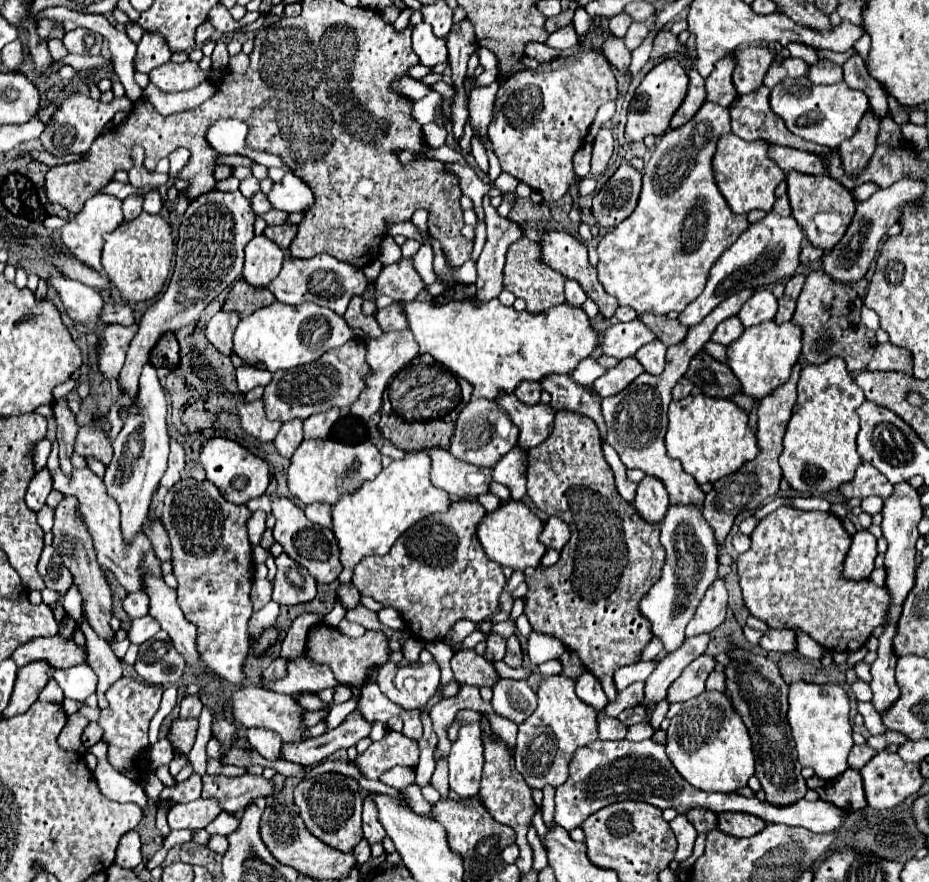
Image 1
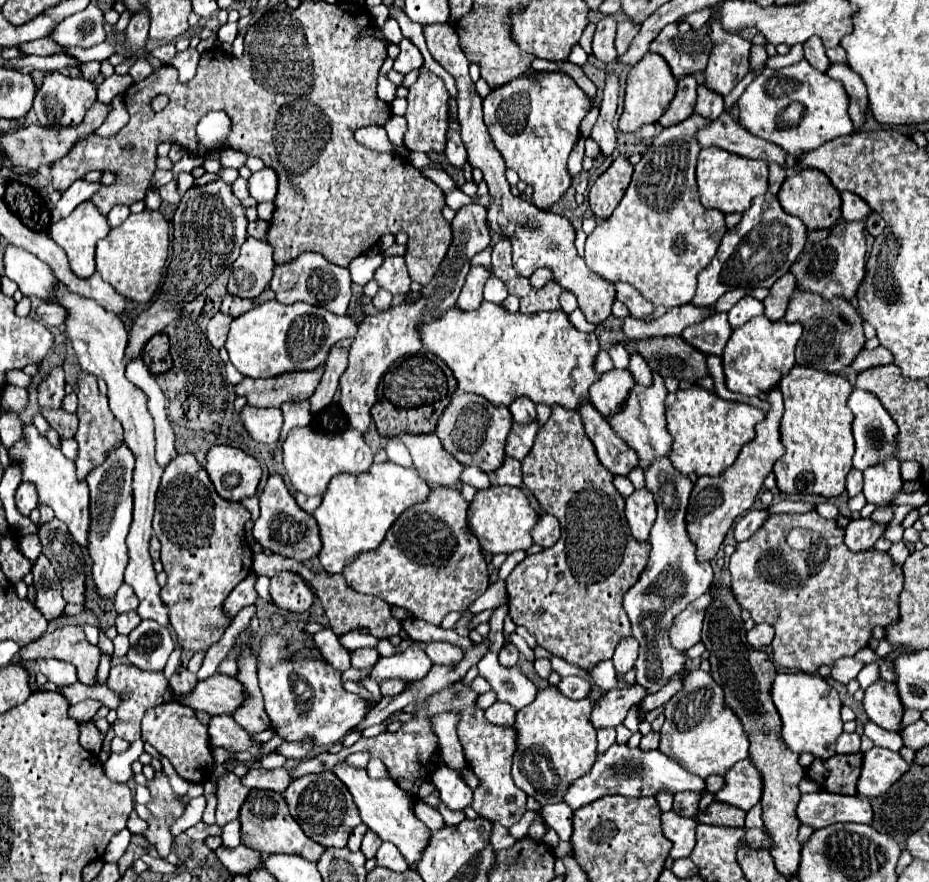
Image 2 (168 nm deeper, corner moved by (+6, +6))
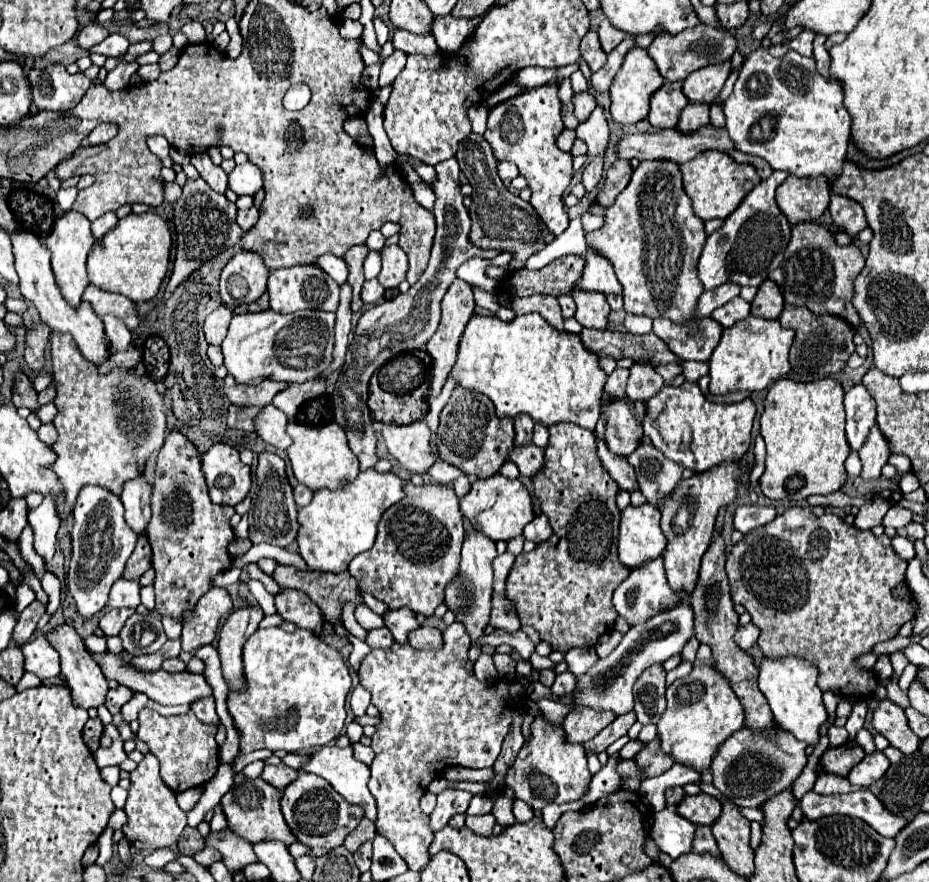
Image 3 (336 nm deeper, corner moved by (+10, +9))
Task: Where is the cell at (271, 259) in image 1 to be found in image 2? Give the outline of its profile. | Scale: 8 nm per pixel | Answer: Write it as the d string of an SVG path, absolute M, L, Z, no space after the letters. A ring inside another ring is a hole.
M246 238L242 252L232 266L228 292L240 298L256 298L268 286L272 268L272 246L268 246L266 240Z

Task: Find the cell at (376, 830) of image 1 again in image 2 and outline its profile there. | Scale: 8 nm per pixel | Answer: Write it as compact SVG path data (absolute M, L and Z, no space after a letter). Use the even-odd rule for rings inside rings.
M368 830L366 836L364 836L364 840L362 840L362 848L360 850L364 852L366 858L372 858L372 856L376 856L376 850L378 850L380 844L382 844L382 840L376 836L376 832Z

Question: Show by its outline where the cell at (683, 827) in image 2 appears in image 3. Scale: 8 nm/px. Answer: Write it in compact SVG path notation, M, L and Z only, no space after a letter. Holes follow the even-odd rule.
M664 809L652 815L650 837L672 859L678 859L680 855L692 851L694 831L696 831L696 825L692 825L672 809Z

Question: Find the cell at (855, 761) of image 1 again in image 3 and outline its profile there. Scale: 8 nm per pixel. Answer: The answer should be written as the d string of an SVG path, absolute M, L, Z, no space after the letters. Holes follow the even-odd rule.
M832 725L828 729L828 739L830 739L830 745L832 747L838 747L838 745L844 745L848 741L848 731L844 727L836 727Z

